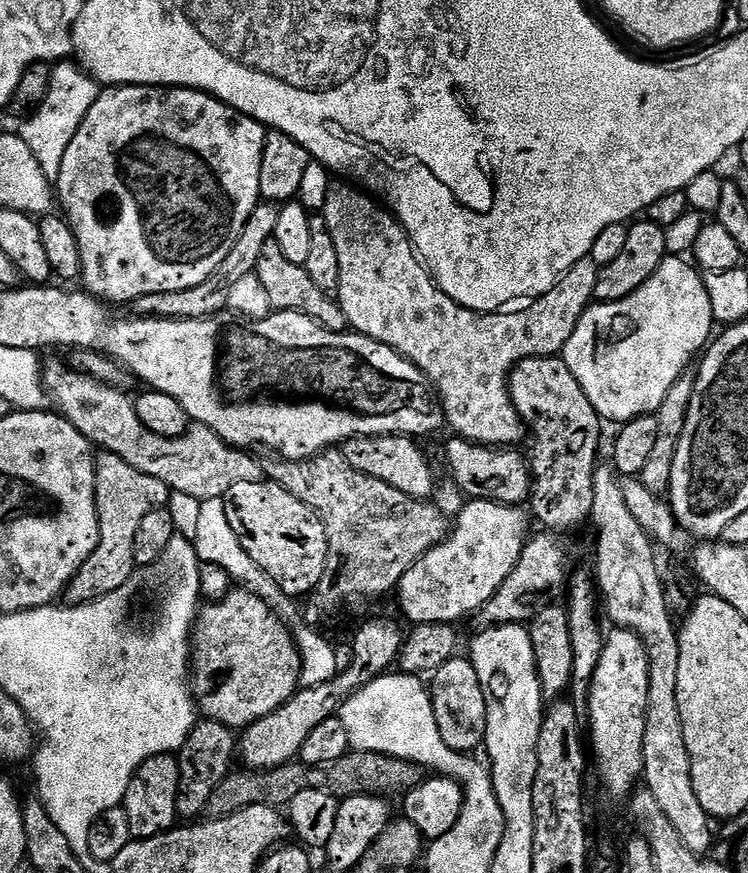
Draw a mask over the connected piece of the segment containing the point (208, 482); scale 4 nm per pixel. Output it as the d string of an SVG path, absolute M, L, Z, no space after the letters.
M52 364L49 368L47 365L43 369L44 386L59 415L65 416L86 437L89 445L118 454L118 458L134 466L134 470L142 470L142 474L166 482L173 493L181 492L201 502L224 497L230 486L238 486L238 482L265 479L263 466L252 457L255 455L219 440L209 428L192 426L177 440L162 438L142 426L135 403L130 396L128 400L127 391L103 384L83 371L75 371L71 372L60 364Z

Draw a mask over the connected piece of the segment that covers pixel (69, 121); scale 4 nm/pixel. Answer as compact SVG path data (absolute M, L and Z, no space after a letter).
M56 62L51 65L51 69L50 90L43 102L29 115L33 116L18 128L18 135L24 139L26 146L30 146L30 150L34 150L42 166L42 174L46 174L48 180L55 182L62 170L62 157L66 155L66 146L70 146L74 134L78 134L82 118L90 114L90 106L94 106L102 88L79 63Z

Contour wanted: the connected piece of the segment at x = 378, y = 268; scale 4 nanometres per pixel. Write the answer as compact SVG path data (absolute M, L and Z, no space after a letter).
M348 182L329 183L328 193L326 194L326 206L323 210L323 218L326 226L330 230L330 238L334 238L334 250L338 250L338 274L340 275L340 291L338 293L338 303L340 309L346 314L349 325L359 335L369 336L372 340L377 340L379 344L385 344L393 348L399 356L405 356L418 370L422 370L427 376L428 381L435 386L439 395L441 404L444 405L444 418L447 427L453 428L455 435L462 440L468 440L471 444L487 444L489 446L516 446L520 440L520 428L522 429L522 416L515 408L514 397L510 387L510 377L512 369L523 364L524 361L535 356L555 356L563 353L566 342L570 334L574 334L574 326L578 326L580 315L593 303L596 294L596 283L601 265L595 264L590 258L580 260L566 275L557 280L554 290L550 290L546 295L539 296L537 300L531 301L521 312L512 312L516 310L499 310L496 312L471 312L468 308L463 308L458 302L454 302L432 279L428 269L424 267L419 256L416 255L416 249L412 246L412 241L408 239L408 234L404 227L400 225L399 220L388 211L387 207L381 206L369 193L353 186Z

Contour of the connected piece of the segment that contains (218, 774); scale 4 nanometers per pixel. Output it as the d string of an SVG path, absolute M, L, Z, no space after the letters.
M197 719L192 733L188 735L183 748L178 753L180 785L178 786L178 810L176 814L181 821L192 822L207 813L208 803L214 790L218 790L220 783L233 771L232 756L234 760L237 752L238 736L233 729L227 728L226 725L217 720Z

